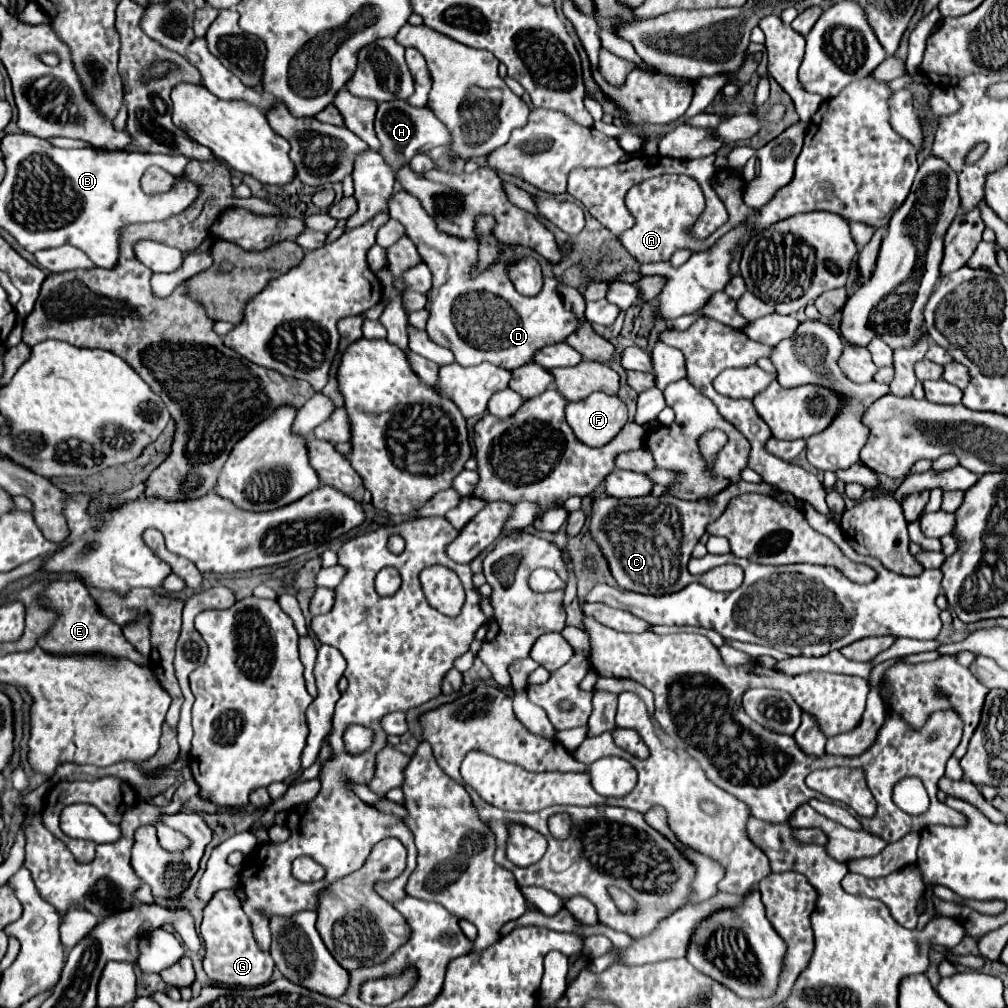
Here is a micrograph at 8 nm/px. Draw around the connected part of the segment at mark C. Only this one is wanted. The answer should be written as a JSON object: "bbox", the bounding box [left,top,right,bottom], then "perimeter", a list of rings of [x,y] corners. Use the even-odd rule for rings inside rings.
{"bbox":[590,481,778,595],"perimeter":[[[740,481],[734,483],[732,487],[726,487],[716,497],[700,501],[684,501],[672,495],[664,497],[648,495],[636,499],[616,499],[616,497],[598,499],[594,501],[592,507],[590,533],[604,551],[610,563],[610,571],[620,589],[644,595],[676,593],[694,581],[686,565],[692,557],[692,549],[706,533],[706,527],[724,513],[724,507],[732,497],[740,493],[752,493],[754,487],[768,487],[768,495],[778,493],[778,487],[766,481],[762,483]],[[658,539],[662,539],[662,545],[656,543]]]}

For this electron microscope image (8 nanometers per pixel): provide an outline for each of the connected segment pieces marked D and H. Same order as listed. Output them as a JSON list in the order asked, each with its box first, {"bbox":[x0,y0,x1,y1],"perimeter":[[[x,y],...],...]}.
[{"bbox":[388,191,576,371],"perimeter":[[[398,191],[398,193],[390,195],[388,211],[390,211],[392,219],[398,219],[406,227],[408,237],[416,243],[420,255],[424,255],[424,263],[432,271],[434,285],[428,291],[428,303],[426,303],[428,311],[432,311],[432,319],[428,319],[426,331],[438,345],[448,347],[454,353],[456,363],[480,365],[482,361],[490,361],[490,363],[496,363],[496,365],[512,371],[512,369],[518,369],[518,367],[530,363],[542,347],[562,343],[562,341],[566,341],[566,337],[572,331],[576,331],[576,317],[572,311],[566,311],[562,307],[562,297],[556,291],[558,279],[552,271],[552,265],[546,259],[538,259],[538,263],[542,265],[542,273],[544,273],[542,291],[536,297],[524,297],[510,283],[510,279],[506,275],[506,265],[500,265],[494,261],[486,271],[474,275],[476,265],[478,265],[478,241],[464,239],[464,243],[460,243],[460,239],[448,239],[448,235],[440,235],[440,231],[436,231],[436,225],[432,223],[432,217],[426,215],[426,211],[420,207],[420,201],[416,197],[412,197],[410,193]]]},{"bbox":[374,99,452,171],"perimeter":[[[402,99],[378,103],[378,113],[376,113],[376,123],[374,125],[376,125],[376,135],[382,143],[380,155],[384,157],[388,167],[392,167],[394,171],[396,171],[396,167],[402,167],[402,165],[410,163],[412,155],[416,155],[416,153],[430,151],[432,147],[452,143],[450,131],[432,113],[430,107],[414,107],[414,105],[408,105]]]}]

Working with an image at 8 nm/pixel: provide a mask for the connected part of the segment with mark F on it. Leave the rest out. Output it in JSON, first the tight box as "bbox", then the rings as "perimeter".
{"bbox":[566,393,628,447],"perimeter":[[[592,393],[586,401],[566,405],[566,421],[582,443],[588,447],[602,447],[626,425],[628,409],[618,397]]]}

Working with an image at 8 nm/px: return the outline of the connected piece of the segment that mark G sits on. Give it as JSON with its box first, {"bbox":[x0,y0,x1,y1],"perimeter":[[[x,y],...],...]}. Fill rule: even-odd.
{"bbox":[200,891,274,987],"perimeter":[[[218,891],[204,909],[204,919],[200,925],[200,937],[204,945],[202,967],[206,975],[222,987],[260,987],[270,981],[274,973],[274,961],[264,955],[252,939],[252,927],[248,927],[248,917],[240,907],[240,899],[234,891]]]}

